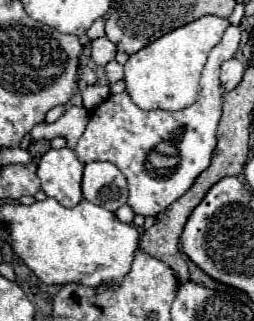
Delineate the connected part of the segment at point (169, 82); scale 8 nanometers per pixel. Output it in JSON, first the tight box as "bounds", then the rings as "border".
{"bounds":[124,17,228,111],"border":[[[200,17],[198,21],[178,27],[162,35],[158,41],[146,45],[146,49],[130,55],[124,65],[124,83],[130,99],[144,111],[180,111],[190,107],[198,97],[198,81],[202,67],[206,65],[206,57],[212,47],[218,45],[226,27],[228,21],[222,17]]]}

